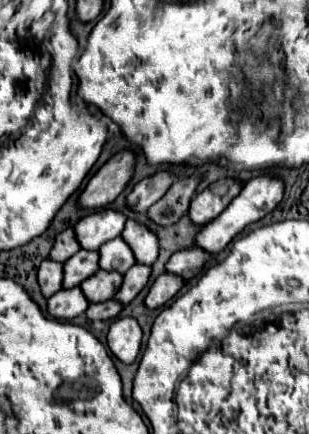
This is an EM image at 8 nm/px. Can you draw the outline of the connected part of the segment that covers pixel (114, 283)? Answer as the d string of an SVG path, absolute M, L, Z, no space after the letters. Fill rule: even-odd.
M94 272L90 278L86 278L80 288L82 288L82 294L86 296L86 300L90 304L96 304L96 302L106 302L114 296L114 292L120 288L122 284L122 276L118 272Z

